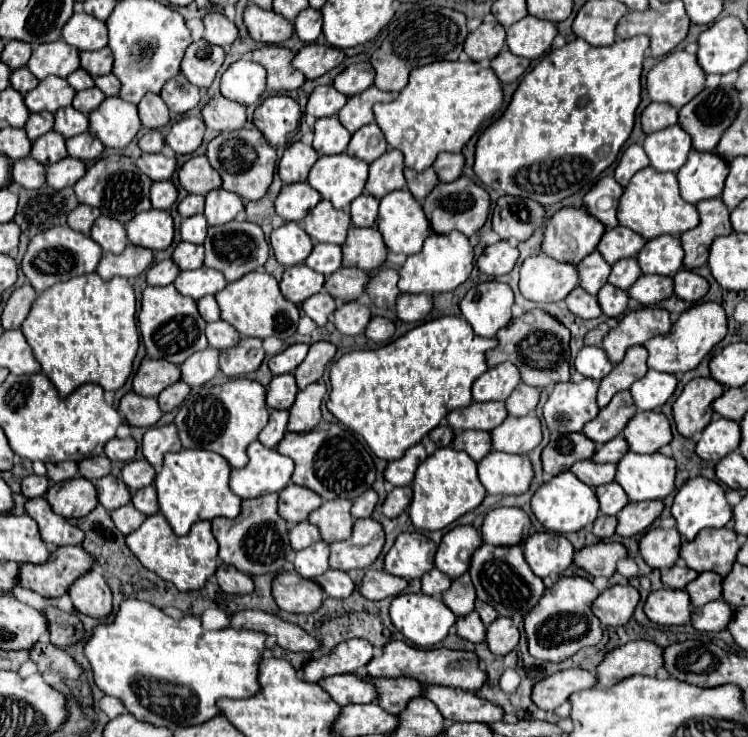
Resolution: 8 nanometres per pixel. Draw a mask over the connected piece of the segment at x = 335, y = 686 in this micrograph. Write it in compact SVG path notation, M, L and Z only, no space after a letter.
M332 675L324 677L324 681L318 683L324 691L330 693L330 697L342 707L348 703L372 703L376 701L376 691L372 691L372 685L368 685L358 675Z

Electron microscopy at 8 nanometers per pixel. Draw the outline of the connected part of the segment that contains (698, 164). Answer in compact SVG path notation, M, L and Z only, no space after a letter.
M694 151L678 171L678 183L682 199L698 203L702 199L720 197L724 181L728 177L728 163L718 153Z

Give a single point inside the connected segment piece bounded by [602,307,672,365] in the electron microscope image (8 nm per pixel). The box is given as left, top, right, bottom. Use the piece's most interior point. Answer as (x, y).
(636, 327)

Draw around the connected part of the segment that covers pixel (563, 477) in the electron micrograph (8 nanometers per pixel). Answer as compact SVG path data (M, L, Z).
M564 471L544 483L532 497L532 513L536 519L554 533L574 533L592 525L600 513L598 497L592 487L582 483L572 471Z

